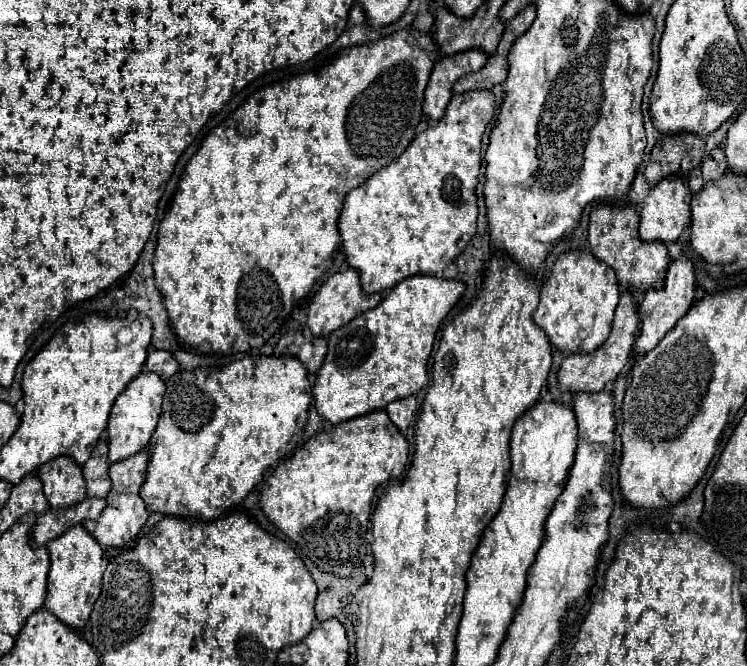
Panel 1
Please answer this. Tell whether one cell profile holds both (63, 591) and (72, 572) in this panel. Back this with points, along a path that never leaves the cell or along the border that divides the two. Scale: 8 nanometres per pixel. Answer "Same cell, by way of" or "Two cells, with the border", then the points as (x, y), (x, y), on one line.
Same cell, by way of (67, 582)

